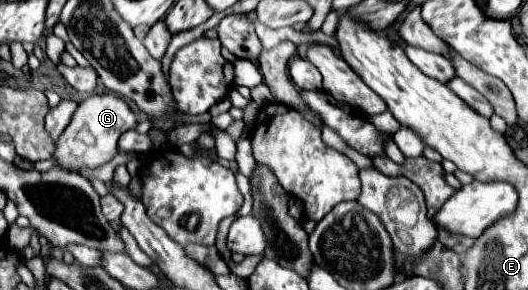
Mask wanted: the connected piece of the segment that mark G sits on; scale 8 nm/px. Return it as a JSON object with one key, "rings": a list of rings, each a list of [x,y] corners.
{"rings":[[[113,93],[89,95],[85,101],[79,103],[77,113],[73,115],[67,129],[61,133],[59,141],[55,143],[57,149],[55,149],[53,157],[57,159],[57,165],[65,171],[79,173],[81,169],[97,169],[97,167],[109,163],[117,155],[119,137],[125,131],[135,129],[135,127],[137,127],[135,113],[121,97],[117,97]]]}

